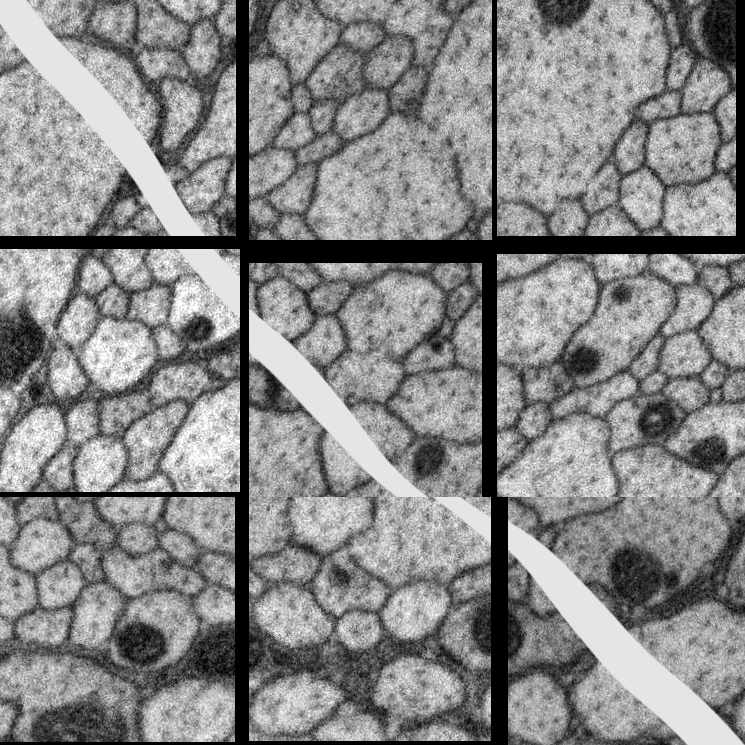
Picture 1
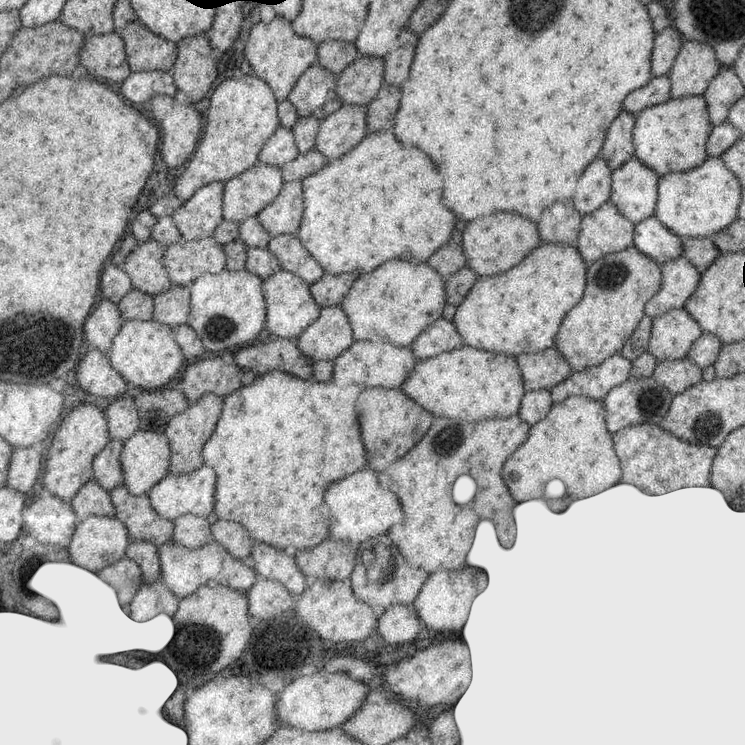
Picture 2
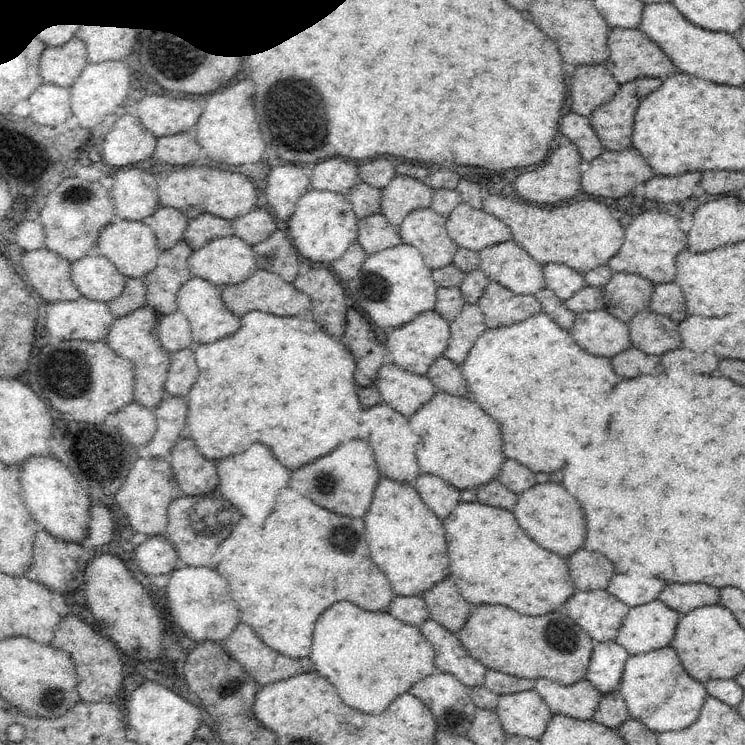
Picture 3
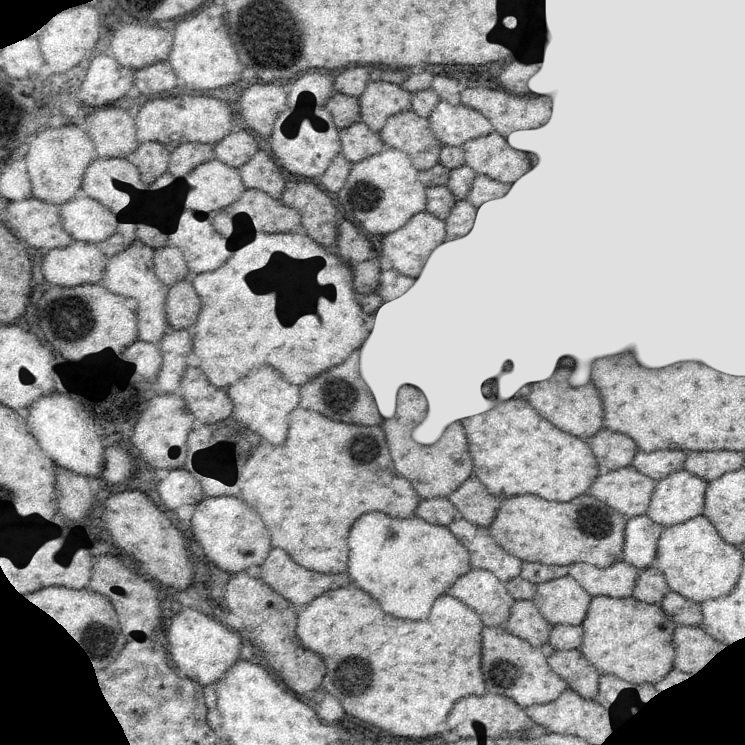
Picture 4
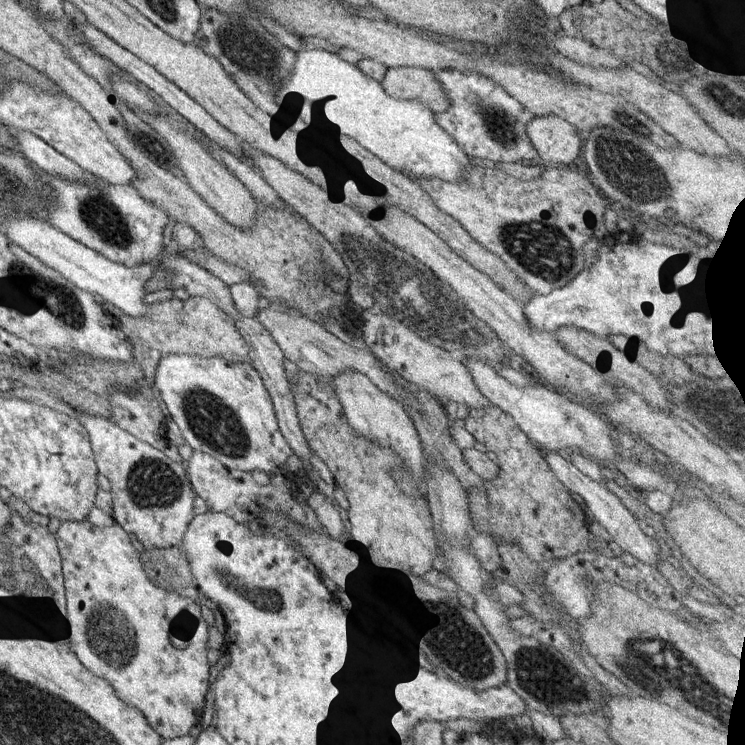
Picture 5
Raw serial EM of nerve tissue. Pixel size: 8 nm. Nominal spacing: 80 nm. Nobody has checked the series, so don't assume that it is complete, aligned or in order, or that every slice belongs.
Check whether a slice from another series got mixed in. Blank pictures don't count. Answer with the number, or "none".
5

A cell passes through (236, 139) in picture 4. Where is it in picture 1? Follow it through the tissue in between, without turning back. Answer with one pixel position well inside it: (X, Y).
(84, 419)

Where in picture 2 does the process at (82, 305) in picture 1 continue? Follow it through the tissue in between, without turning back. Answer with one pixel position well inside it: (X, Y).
(106, 324)

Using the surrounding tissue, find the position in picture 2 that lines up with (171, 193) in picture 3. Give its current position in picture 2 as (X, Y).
(59, 488)

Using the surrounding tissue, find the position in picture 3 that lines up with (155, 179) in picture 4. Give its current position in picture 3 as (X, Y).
(167, 244)

